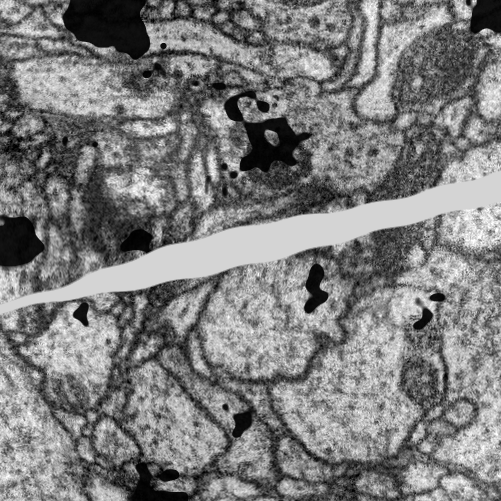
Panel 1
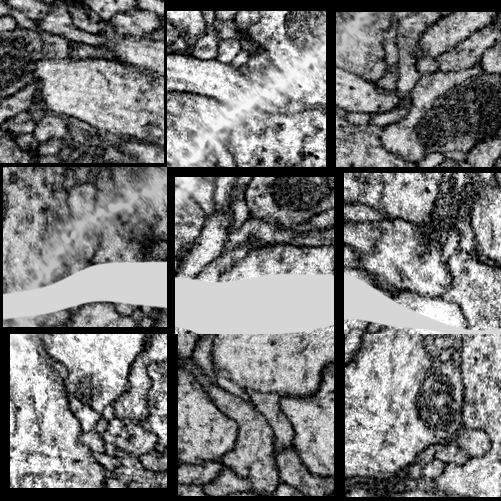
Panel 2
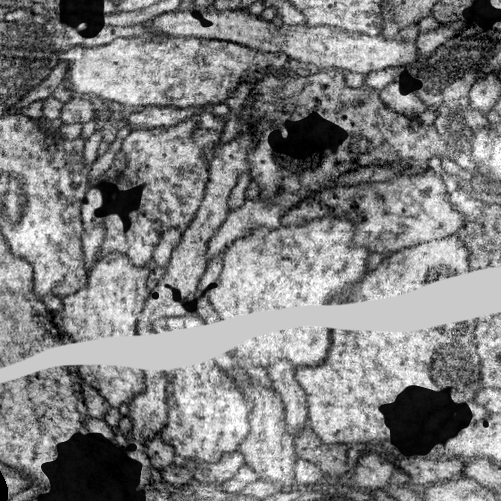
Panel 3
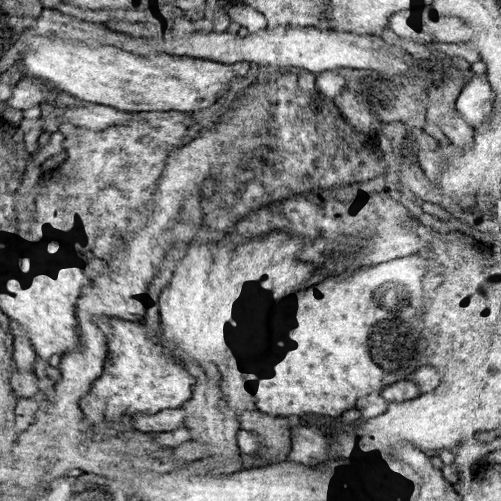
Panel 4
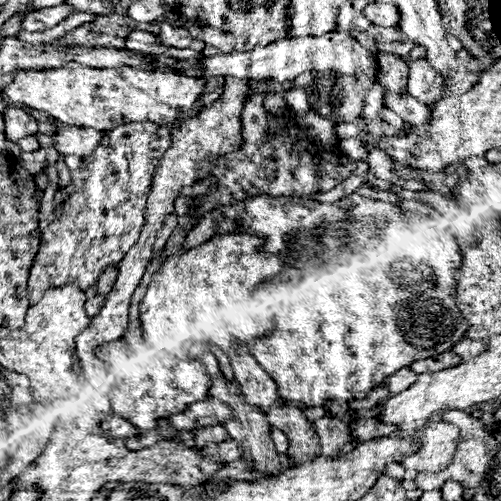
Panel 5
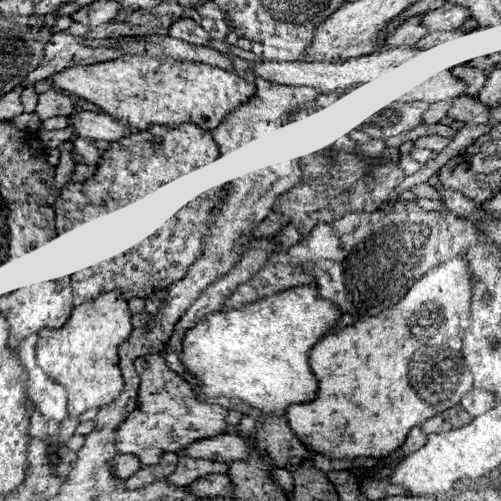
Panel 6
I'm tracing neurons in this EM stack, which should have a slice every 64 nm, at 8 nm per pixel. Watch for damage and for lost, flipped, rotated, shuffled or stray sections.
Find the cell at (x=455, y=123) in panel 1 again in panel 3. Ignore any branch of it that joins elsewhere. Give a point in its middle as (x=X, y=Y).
(x=488, y=91)

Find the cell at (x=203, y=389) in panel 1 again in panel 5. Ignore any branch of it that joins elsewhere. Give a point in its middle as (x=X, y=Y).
(x=251, y=430)

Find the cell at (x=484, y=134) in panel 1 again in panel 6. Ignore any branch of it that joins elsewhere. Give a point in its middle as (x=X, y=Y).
(x=467, y=110)

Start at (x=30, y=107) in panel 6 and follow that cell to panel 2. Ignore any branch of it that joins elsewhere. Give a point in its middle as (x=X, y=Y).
(x=23, y=125)

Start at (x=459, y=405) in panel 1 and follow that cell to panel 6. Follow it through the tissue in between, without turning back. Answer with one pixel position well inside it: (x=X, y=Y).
(x=477, y=402)

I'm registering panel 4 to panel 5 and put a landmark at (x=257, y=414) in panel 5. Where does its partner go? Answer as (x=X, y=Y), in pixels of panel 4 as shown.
(x=228, y=422)

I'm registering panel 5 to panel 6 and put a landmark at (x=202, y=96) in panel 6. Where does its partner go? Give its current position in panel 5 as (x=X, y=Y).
(x=161, y=100)

